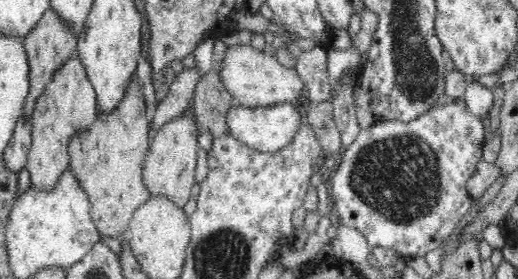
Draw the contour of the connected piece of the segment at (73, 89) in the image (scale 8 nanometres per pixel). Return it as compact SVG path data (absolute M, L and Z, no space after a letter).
M76 54L68 58L55 71L55 75L51 77L51 83L48 83L35 99L34 111L31 112L30 117L32 141L26 165L34 188L49 189L59 178L63 169L69 167L68 146L71 136L75 134L76 129L88 127L94 119L96 111L98 111L98 107L95 89L89 81L81 58Z

